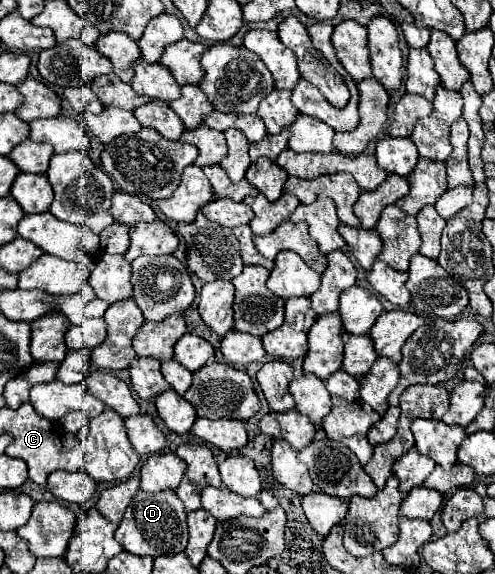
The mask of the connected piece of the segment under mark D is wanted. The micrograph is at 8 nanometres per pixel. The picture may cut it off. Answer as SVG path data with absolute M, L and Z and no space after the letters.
M137 491L129 509L115 531L115 539L121 547L133 555L165 555L165 553L183 553L187 545L187 513L183 501L175 495L175 491L159 491L145 493Z

